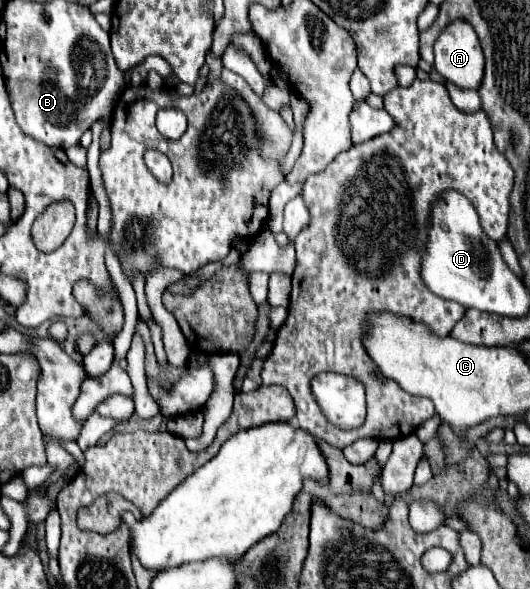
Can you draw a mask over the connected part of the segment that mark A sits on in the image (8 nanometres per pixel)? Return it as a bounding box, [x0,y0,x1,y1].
[434,22,484,90]

